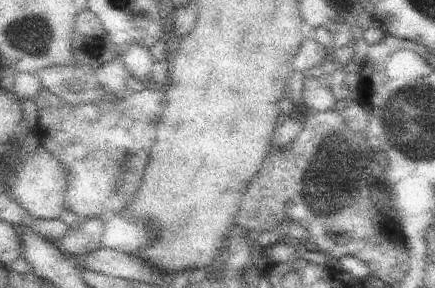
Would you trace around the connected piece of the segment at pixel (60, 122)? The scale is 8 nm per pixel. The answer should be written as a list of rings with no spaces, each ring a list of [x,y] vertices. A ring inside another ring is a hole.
[[[43,88],[33,99],[38,108],[38,123],[32,131],[39,140],[39,144],[46,147],[46,150],[50,150],[54,156],[59,157],[64,164],[68,180],[64,206],[76,214],[79,224],[88,217],[104,217],[102,212],[106,208],[120,212],[126,206],[126,202],[134,196],[134,192],[140,188],[142,174],[148,164],[150,148],[156,140],[156,124],[162,118],[166,98],[165,91],[146,88],[142,91],[131,92],[116,104],[110,102],[70,104]]]

